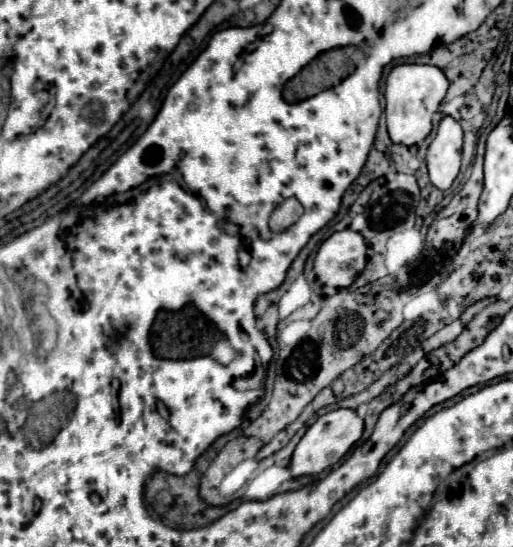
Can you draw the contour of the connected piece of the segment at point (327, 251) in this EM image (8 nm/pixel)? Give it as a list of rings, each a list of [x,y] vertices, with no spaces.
[[[352,229],[336,231],[318,249],[314,271],[322,285],[350,287],[366,265],[364,237]]]

